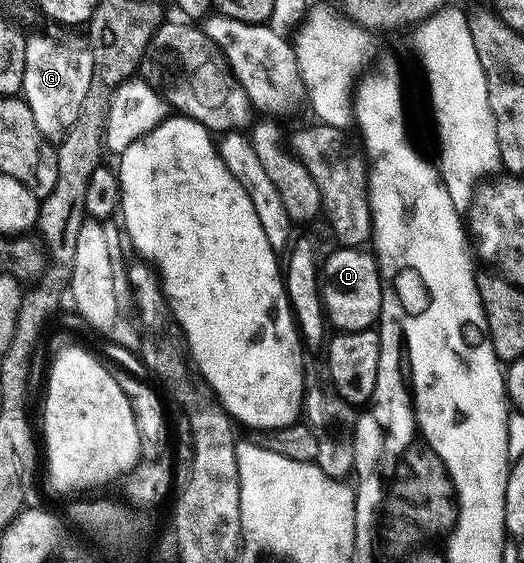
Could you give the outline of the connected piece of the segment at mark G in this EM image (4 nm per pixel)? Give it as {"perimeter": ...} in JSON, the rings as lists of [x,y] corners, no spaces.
{"perimeter":[[[46,33],[27,36],[26,58],[24,59],[24,83],[21,96],[36,119],[43,137],[61,139],[76,123],[84,95],[92,83],[94,50],[91,42],[82,37],[49,37]]]}

